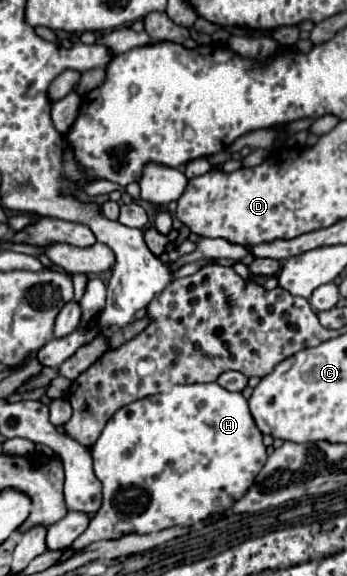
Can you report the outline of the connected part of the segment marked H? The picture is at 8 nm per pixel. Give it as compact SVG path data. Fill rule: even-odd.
M217 383L175 385L169 393L151 395L121 407L107 421L97 443L91 447L91 455L95 477L103 483L103 507L95 513L87 531L75 539L73 549L77 551L101 539L119 539L123 533L115 531L115 525L121 521L131 523L137 533L151 533L175 525L191 525L221 513L247 493L267 461L261 431L255 427L247 399Z

